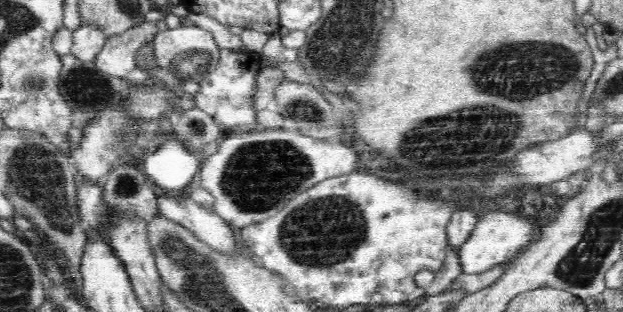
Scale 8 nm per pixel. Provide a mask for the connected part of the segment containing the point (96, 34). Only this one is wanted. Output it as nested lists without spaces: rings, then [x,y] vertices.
[[[83,23],[72,32],[71,54],[79,61],[93,62],[107,40],[107,35],[101,27],[95,24]]]

